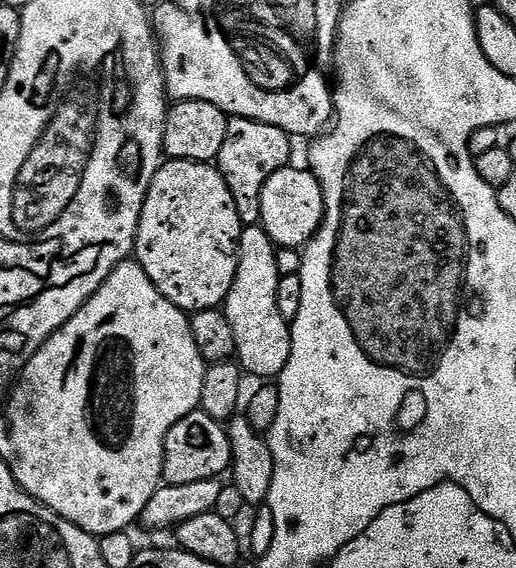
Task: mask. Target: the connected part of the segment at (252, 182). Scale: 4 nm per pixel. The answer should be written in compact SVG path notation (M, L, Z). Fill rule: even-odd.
M249 118L227 119L225 139L222 150L218 152L215 165L230 188L230 196L234 196L234 204L238 208L238 216L244 226L254 226L260 220L260 197L262 188L274 172L285 169L292 158L293 139L282 128L274 128L270 124L255 122Z

